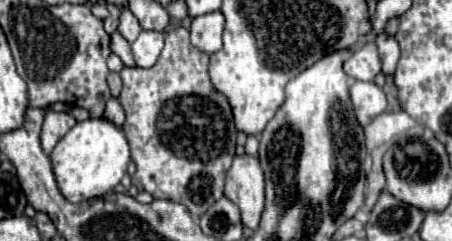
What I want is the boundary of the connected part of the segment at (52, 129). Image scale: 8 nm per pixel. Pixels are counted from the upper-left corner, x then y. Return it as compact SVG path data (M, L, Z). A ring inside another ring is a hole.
M45 113L45 121L43 121L43 129L41 129L41 145L45 155L49 155L53 151L53 147L57 145L57 141L75 125L77 121L69 115L69 113Z

